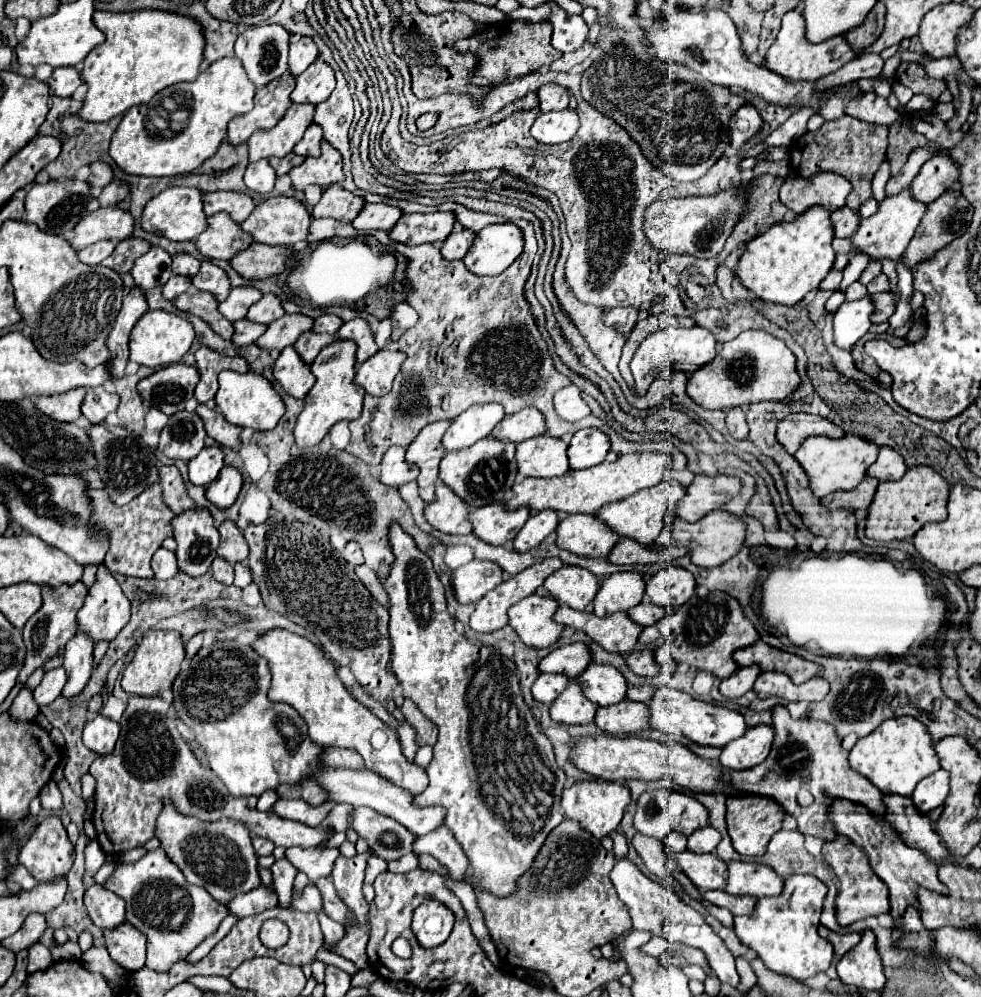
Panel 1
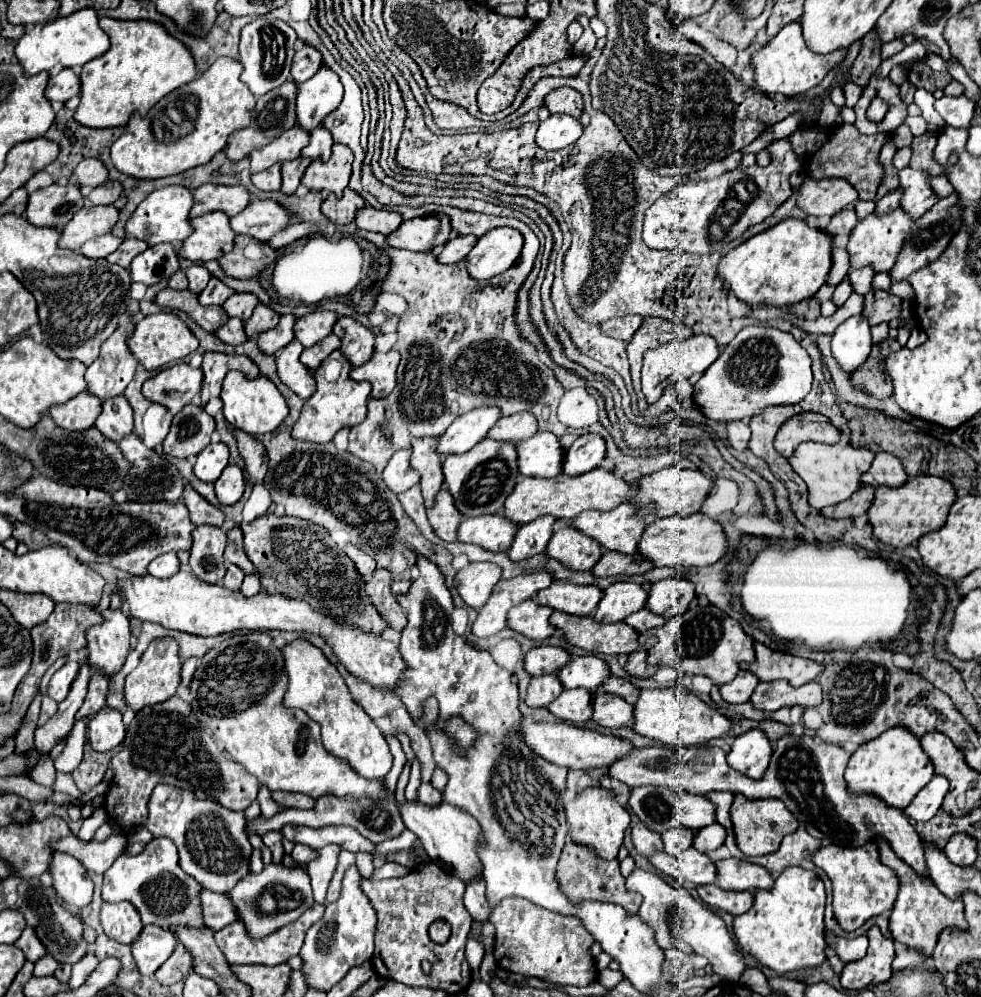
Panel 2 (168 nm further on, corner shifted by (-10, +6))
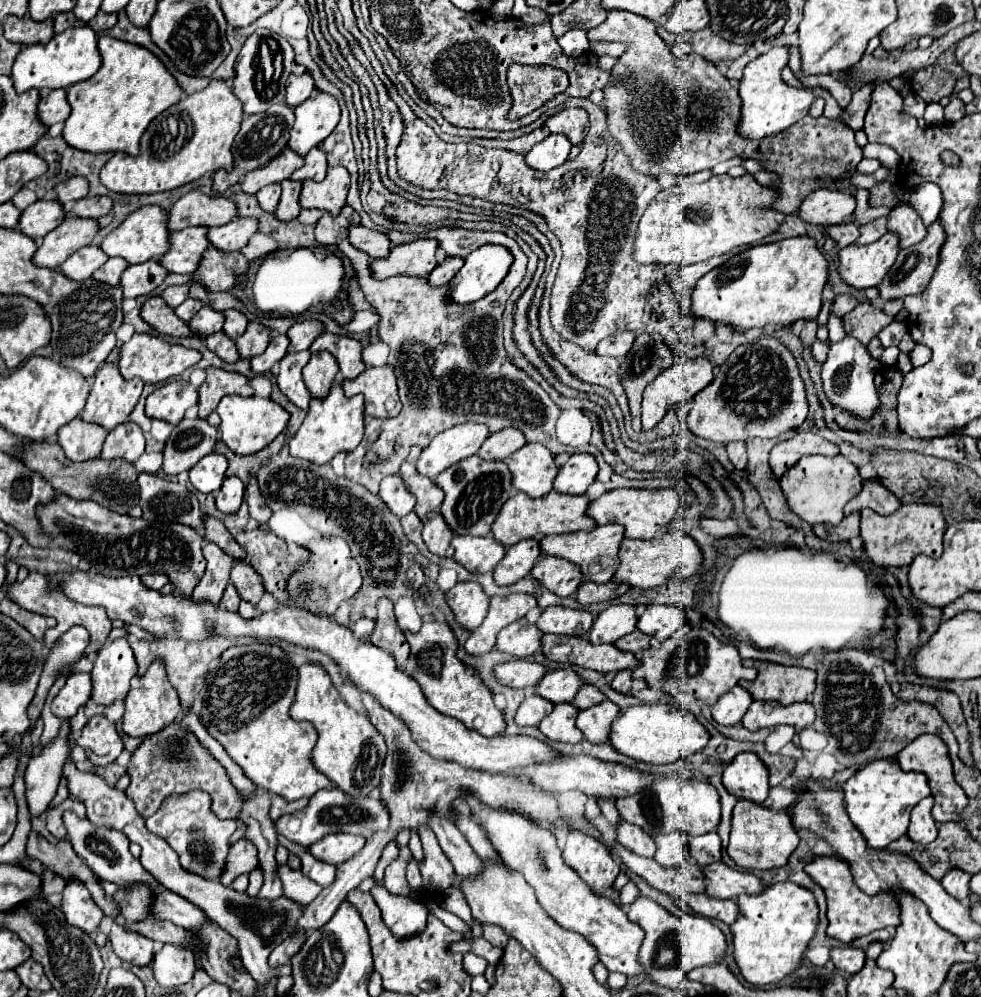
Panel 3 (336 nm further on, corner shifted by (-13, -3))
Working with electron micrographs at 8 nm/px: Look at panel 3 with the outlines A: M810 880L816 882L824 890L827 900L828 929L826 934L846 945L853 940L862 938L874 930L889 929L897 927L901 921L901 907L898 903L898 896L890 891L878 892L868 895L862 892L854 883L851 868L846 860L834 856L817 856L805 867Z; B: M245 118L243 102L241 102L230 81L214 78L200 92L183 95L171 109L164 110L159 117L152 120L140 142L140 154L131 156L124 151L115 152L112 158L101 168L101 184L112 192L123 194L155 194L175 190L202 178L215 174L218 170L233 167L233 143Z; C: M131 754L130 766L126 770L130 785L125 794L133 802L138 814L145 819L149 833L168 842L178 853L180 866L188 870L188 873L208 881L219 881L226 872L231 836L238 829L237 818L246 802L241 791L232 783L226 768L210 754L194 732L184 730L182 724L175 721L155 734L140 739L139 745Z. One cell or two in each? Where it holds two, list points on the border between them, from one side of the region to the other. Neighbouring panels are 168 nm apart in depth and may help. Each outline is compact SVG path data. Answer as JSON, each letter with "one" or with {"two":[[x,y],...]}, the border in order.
{"A":"one","B":"one","C":{"two":[[145,819],[169,794],[201,789],[209,795],[211,809],[220,818],[236,820]]}}

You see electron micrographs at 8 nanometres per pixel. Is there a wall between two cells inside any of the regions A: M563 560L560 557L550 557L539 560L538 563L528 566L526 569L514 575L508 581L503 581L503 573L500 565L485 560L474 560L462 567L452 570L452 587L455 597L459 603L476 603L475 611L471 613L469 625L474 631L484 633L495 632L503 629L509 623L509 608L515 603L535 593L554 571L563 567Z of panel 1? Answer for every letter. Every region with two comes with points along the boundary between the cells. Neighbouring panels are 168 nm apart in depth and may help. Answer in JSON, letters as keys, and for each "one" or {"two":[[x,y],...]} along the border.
{"A":{"two":[[502,580],[489,590],[475,602]]}}

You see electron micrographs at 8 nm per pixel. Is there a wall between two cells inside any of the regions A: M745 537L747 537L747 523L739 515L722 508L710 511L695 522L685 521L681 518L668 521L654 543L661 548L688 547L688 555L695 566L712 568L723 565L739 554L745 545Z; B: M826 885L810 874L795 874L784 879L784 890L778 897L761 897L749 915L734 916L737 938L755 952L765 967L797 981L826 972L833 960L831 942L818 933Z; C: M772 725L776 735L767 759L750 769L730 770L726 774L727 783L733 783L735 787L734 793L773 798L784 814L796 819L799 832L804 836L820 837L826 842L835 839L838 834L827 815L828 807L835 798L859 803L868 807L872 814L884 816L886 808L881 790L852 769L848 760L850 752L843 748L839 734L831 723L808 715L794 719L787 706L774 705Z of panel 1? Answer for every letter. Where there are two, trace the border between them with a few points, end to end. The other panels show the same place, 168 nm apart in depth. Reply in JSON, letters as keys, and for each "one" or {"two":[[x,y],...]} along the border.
{"A":"one","B":"one","C":"one"}

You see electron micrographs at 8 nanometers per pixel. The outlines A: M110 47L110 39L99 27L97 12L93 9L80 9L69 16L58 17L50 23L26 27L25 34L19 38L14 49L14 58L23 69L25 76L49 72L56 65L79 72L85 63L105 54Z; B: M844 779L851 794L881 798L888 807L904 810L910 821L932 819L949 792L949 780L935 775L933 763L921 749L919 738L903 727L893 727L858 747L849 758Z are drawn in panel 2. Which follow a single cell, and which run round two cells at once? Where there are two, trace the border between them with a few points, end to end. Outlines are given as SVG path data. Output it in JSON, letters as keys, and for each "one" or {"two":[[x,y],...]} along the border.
{"A":"one","B":{"two":[[935,775],[912,798],[905,809]]}}

